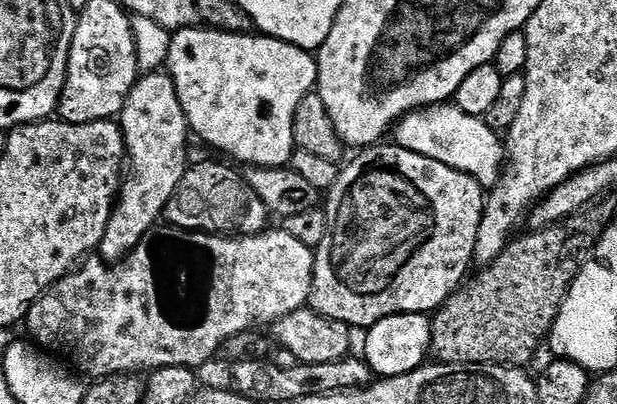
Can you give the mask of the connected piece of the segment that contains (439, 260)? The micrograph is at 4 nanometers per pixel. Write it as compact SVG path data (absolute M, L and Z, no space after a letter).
M378 142L358 151L356 155L357 157L349 165L346 166L345 164L340 169L338 180L333 188L328 190L327 199L323 204L328 224L328 236L315 248L313 285L311 286L308 307L327 318L348 324L350 329L353 330L358 330L357 328L367 330L375 322L400 312L436 313L437 309L461 287L463 281L470 275L469 264L474 263L475 238L479 234L479 222L483 218L483 210L487 199L486 189L482 188L479 181L471 178L467 173L455 170L443 162L435 162L435 158L415 154L415 150L407 150L396 142Z

